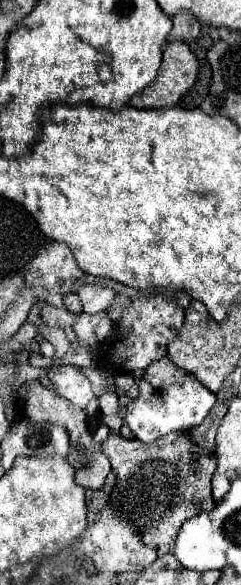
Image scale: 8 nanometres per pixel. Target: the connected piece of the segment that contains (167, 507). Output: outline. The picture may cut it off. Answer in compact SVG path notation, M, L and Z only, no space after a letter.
M187 432L167 434L151 444L109 434L103 442L103 452L107 452L111 468L117 472L111 504L139 526L143 544L155 548L171 546L185 520L215 508L211 498L211 478L217 462L211 454L205 454L193 444Z

